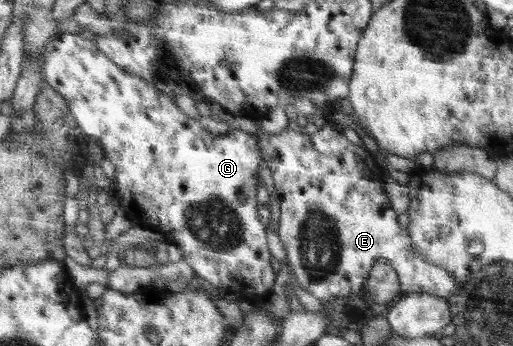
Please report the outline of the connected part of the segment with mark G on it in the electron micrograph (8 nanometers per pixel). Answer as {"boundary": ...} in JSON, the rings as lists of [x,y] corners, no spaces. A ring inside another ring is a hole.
{"boundary":[[[62,32],[49,43],[45,50],[46,63],[44,65],[45,80],[48,85],[53,87],[55,91],[63,94],[70,102],[70,107],[73,113],[78,117],[78,123],[82,130],[90,137],[96,140],[102,147],[105,158],[116,165],[116,180],[115,187],[119,188],[122,198],[122,210],[127,215],[135,226],[149,229],[153,232],[158,232],[161,235],[168,237],[168,241],[175,244],[183,252],[183,259],[186,259],[189,266],[194,270],[199,281],[210,287],[211,290],[225,288],[229,292],[241,292],[245,296],[252,298],[255,296],[269,295],[275,282],[275,272],[271,268],[271,254],[267,250],[267,242],[265,242],[265,226],[259,222],[257,216],[257,182],[259,182],[259,162],[263,160],[261,147],[259,147],[258,136],[252,133],[247,133],[238,128],[233,128],[223,135],[213,134],[201,126],[195,119],[189,116],[183,116],[183,112],[175,106],[175,102],[163,94],[157,92],[155,86],[151,86],[153,82],[141,78],[137,74],[133,74],[125,70],[122,65],[111,60],[107,53],[103,52],[96,43],[95,38],[87,39],[85,36],[80,36],[75,33]]]}

